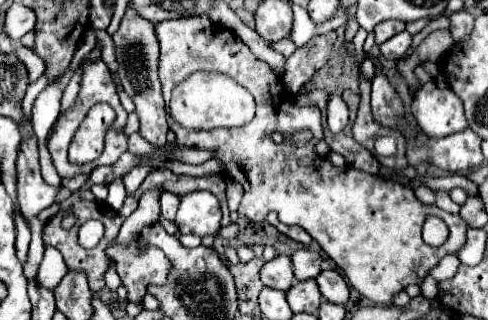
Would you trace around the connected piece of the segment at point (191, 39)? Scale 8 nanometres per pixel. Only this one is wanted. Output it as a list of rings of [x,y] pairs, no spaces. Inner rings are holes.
[[[191,16],[179,20],[163,20],[157,24],[161,44],[159,80],[163,84],[166,105],[175,84],[183,82],[195,70],[217,70],[245,86],[257,102],[257,114],[247,126],[217,128],[209,132],[185,130],[167,118],[169,128],[177,136],[177,144],[185,148],[213,150],[215,160],[223,162],[221,176],[243,186],[239,214],[251,222],[263,222],[275,210],[283,224],[301,226],[325,250],[325,254],[345,272],[351,286],[377,304],[393,304],[393,294],[409,284],[421,284],[429,270],[447,254],[455,254],[467,240],[467,222],[457,214],[447,214],[437,206],[423,206],[411,188],[383,180],[357,168],[335,168],[327,158],[315,152],[315,144],[323,138],[321,112],[317,106],[297,106],[295,98],[283,88],[281,78],[267,62],[253,56],[247,44],[233,32],[217,26],[209,16]],[[309,128],[313,140],[301,148],[291,144],[275,144],[269,136],[279,130],[293,134]],[[427,216],[437,216],[449,226],[449,238],[441,246],[429,246],[421,238]]]

